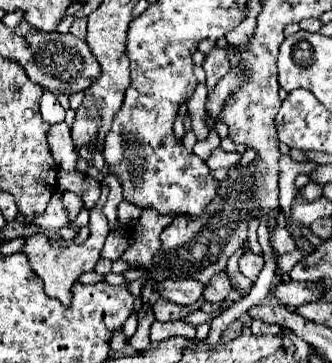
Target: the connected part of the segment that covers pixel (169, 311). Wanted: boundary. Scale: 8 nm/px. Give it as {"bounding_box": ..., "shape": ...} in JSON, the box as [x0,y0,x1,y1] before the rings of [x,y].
{"bounding_box":[152,297,204,321],"shape":[[[160,297],[152,309],[154,309],[154,315],[156,315],[158,321],[178,321],[178,319],[182,319],[184,315],[188,315],[188,313],[200,309],[202,303],[204,303],[204,301],[200,299],[198,303],[194,303],[194,305],[186,305],[186,307],[184,307],[184,305],[176,305],[176,303],[166,301],[166,299]]]}

